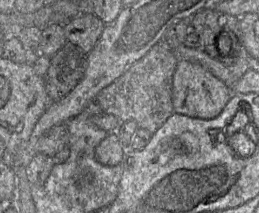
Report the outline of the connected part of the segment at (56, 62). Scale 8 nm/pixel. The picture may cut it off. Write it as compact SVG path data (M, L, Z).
M66 42L51 58L44 77L50 101L56 102L68 95L84 77L87 65L88 53L71 42Z

